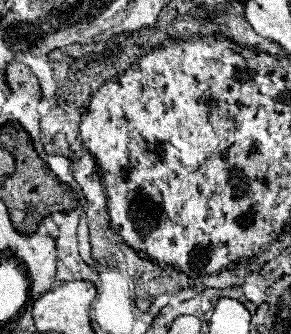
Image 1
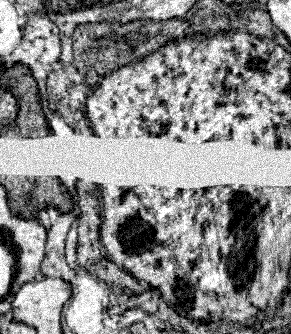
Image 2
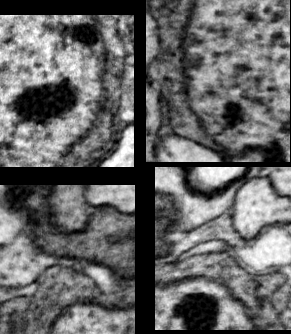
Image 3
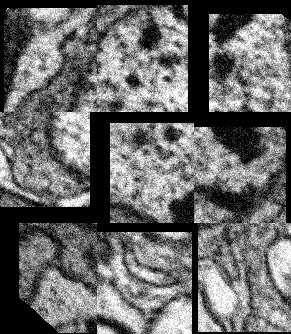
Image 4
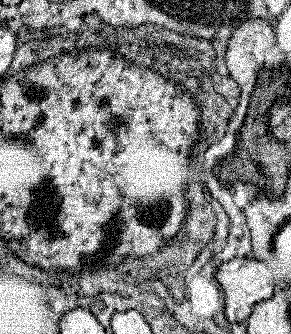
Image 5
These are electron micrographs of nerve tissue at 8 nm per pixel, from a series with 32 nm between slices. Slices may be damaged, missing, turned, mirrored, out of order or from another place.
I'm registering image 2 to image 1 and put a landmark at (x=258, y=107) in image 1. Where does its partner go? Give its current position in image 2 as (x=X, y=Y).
(x=263, y=96)

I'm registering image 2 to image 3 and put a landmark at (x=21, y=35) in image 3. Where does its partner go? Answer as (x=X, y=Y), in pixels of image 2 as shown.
(x=179, y=207)

